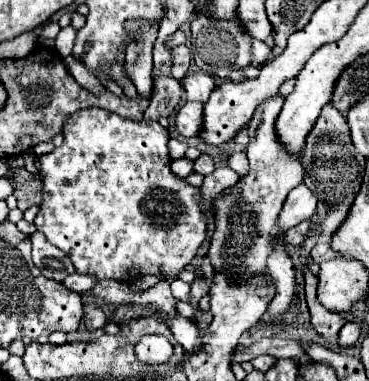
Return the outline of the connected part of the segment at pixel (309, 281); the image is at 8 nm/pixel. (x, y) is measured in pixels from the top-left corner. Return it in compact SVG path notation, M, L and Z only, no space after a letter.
M304 268L304 290L306 290L306 304L312 316L312 326L320 336L324 336L330 344L338 344L338 332L340 324L344 324L344 318L340 314L328 312L316 298L316 286L318 286L318 276L314 276L308 268Z

